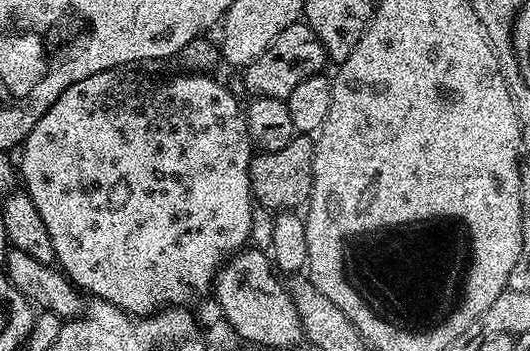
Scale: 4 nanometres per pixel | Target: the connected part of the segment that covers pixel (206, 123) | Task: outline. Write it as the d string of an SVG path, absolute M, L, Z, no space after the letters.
M126 69L102 70L97 76L85 76L77 84L69 84L61 96L37 120L33 132L21 143L21 182L25 193L37 204L45 228L53 240L55 262L80 291L88 292L96 299L120 306L132 316L146 316L169 306L183 306L190 298L212 289L219 267L232 252L238 252L248 245L251 236L251 208L253 195L249 180L249 164L253 147L244 103L227 86L222 86L210 73L193 74L179 72L176 78L146 78L143 74L127 74Z

